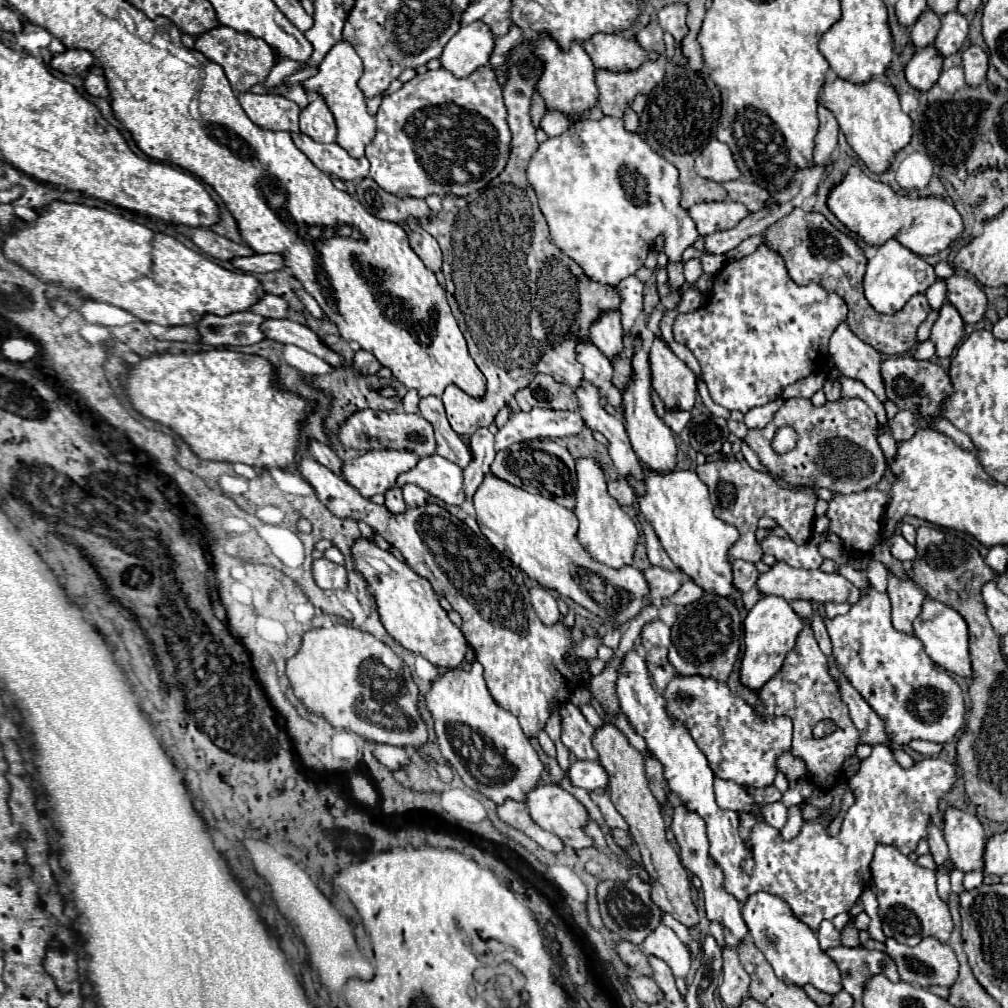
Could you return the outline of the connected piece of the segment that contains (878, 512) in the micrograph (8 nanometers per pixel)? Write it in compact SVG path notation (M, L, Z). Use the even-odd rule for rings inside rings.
M875 488L853 492L853 494L839 494L829 502L827 516L831 518L831 532L841 536L845 540L847 552L859 552L869 554L869 550L881 540L881 518L885 514L885 508L889 504L889 494L879 492Z

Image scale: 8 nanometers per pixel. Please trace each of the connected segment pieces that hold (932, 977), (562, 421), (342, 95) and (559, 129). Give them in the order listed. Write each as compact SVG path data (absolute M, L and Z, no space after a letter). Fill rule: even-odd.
M887 938L885 946L887 946L887 954L897 964L897 970L903 982L929 988L929 986L953 986L953 982L957 980L959 962L949 944L937 942L935 938L925 938L917 946L905 946L905 944L899 944L895 938Z
M531 410L515 412L509 416L503 428L495 434L495 450L505 450L515 442L535 438L559 438L579 434L585 420L579 412L557 412L557 410Z
M337 42L319 64L317 76L303 82L307 90L313 88L321 96L325 96L325 102L337 122L337 144L343 150L347 150L347 154L353 158L365 156L365 148L373 140L373 134L375 134L375 116L367 112L367 100L357 86L361 74L363 74L363 64L355 48L349 42Z
M547 110L547 112L545 112L545 118L543 118L543 122L541 122L541 128L545 130L545 134L547 134L549 138L555 138L555 136L563 134L563 132L569 128L569 120L567 120L561 112L551 112L551 110Z

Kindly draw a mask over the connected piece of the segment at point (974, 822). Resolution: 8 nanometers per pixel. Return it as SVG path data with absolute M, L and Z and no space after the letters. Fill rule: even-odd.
M949 808L945 812L943 836L949 846L949 858L963 872L983 872L985 846L989 836L975 814Z

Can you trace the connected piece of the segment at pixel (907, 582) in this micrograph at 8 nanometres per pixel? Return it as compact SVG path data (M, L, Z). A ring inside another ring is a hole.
M889 570L889 586L887 594L893 606L893 626L901 632L911 632L913 622L921 612L925 602L925 592L907 576L899 578Z

